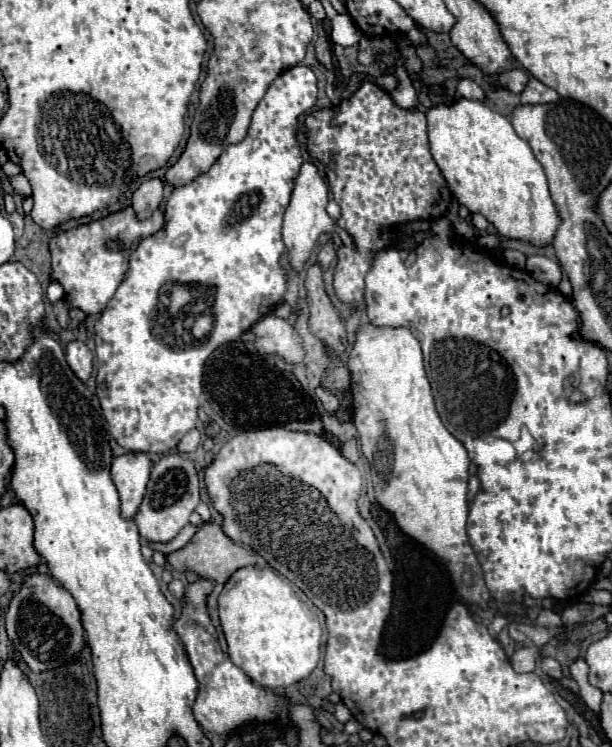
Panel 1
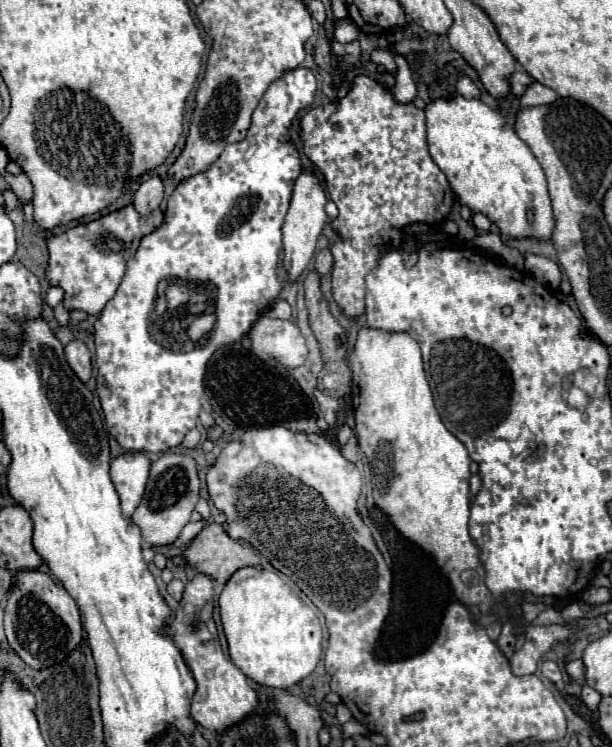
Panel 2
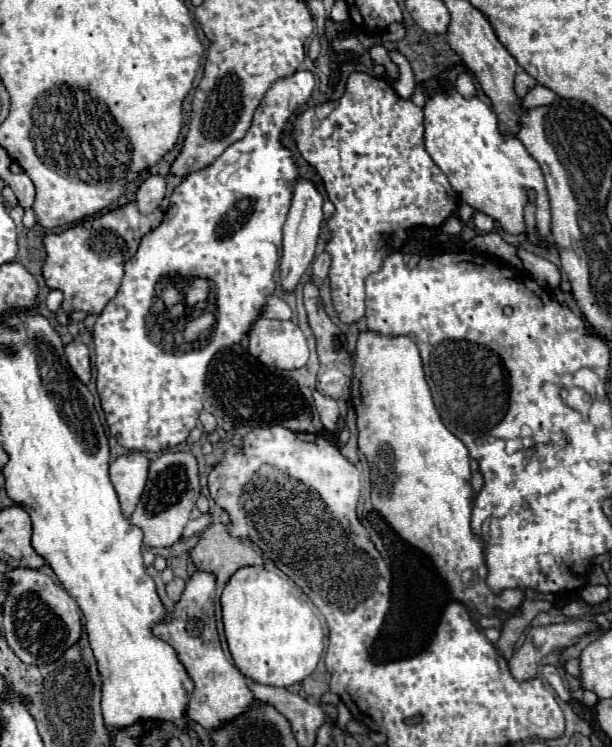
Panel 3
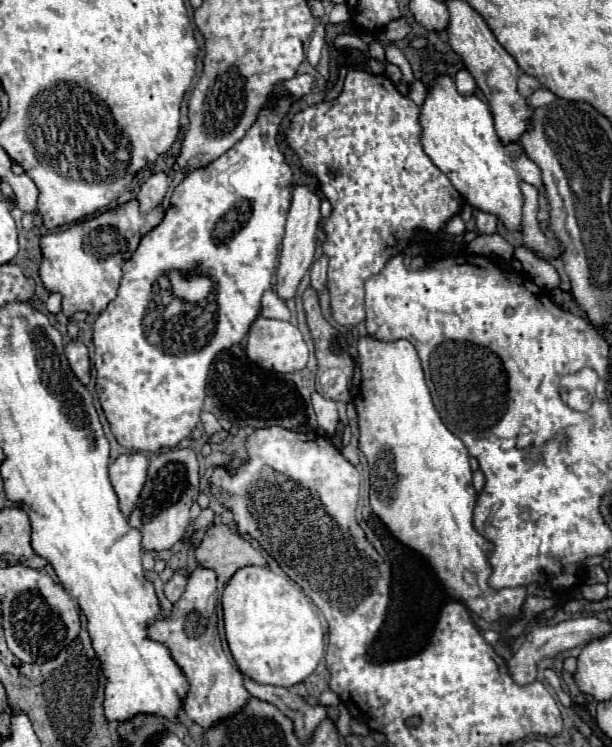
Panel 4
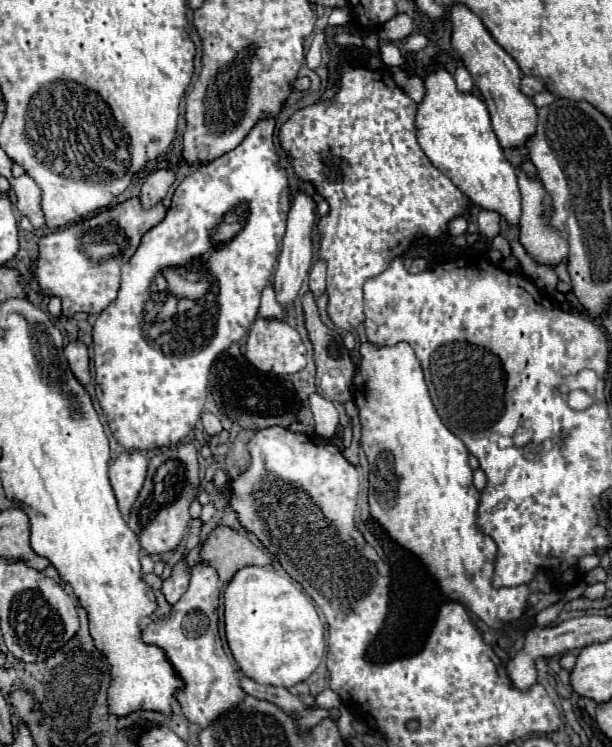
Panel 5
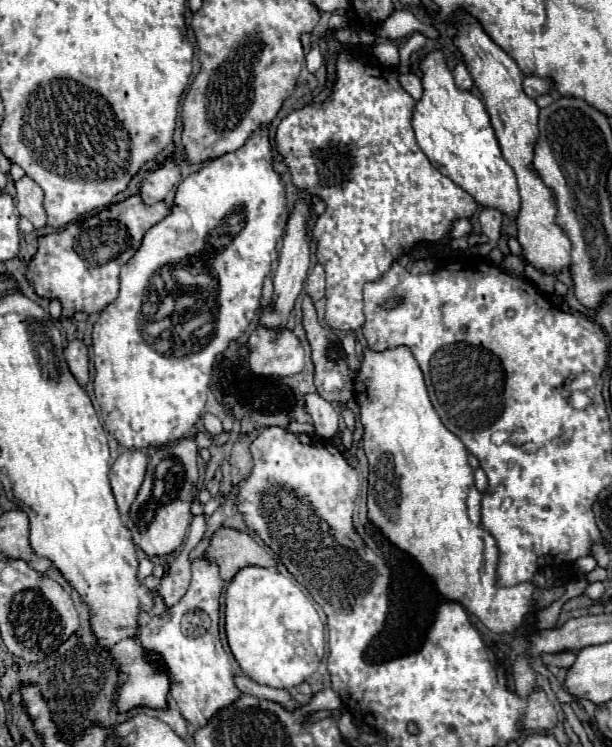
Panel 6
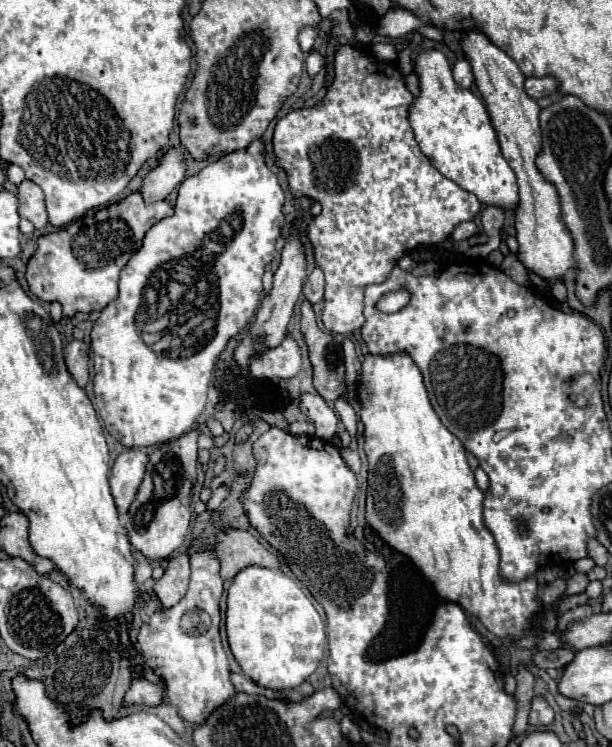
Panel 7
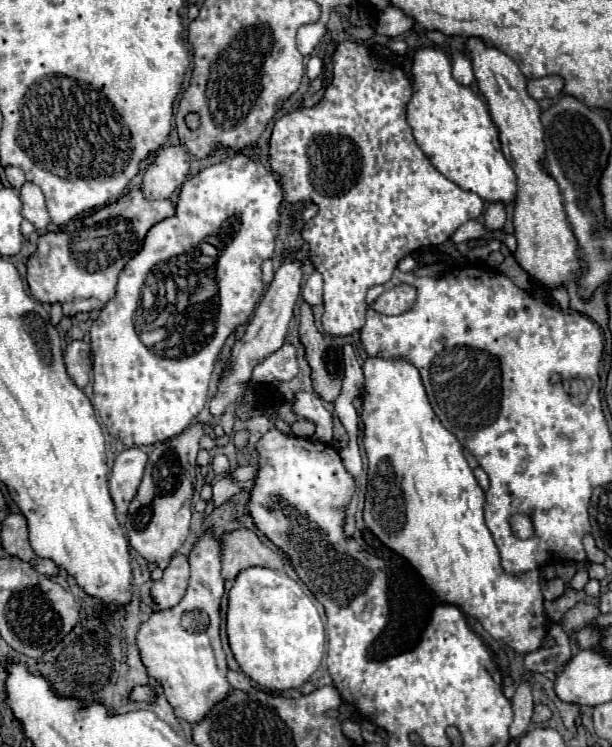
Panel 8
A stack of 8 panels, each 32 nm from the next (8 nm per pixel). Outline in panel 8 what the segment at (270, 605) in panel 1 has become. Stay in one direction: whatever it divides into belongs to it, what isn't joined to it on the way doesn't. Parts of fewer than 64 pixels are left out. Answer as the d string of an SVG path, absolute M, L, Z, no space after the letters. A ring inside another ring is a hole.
M288 559L284 568L282 572L254 566L240 572L228 594L226 617L230 648L242 672L276 692L300 688L320 666L326 644L324 607L298 584L301 581Z

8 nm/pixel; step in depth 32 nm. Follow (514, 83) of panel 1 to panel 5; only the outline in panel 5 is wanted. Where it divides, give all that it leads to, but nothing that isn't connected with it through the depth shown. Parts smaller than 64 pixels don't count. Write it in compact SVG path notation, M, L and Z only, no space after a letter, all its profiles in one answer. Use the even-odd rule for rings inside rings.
M524 76L522 78L522 82L520 82L520 90L526 94L526 96L536 96L536 94L540 94L540 92L544 92L544 90L548 90L546 88L546 84L540 80L540 78L534 78L534 76Z

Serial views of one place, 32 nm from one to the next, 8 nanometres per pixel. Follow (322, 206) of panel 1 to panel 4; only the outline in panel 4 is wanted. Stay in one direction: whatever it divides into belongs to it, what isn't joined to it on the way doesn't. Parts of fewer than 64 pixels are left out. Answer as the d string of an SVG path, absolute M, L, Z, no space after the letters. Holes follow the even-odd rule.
M298 186L292 196L292 206L288 212L288 222L286 222L286 234L282 242L282 252L280 252L280 264L276 272L276 286L274 290L280 292L280 300L290 300L296 296L296 290L306 276L312 260L314 260L314 240L316 240L316 230L320 226L320 198L310 192L306 186Z

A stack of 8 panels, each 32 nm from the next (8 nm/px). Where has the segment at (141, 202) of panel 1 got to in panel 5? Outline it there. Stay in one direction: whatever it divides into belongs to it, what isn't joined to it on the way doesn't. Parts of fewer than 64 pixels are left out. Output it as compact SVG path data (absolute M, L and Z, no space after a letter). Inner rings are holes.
M162 168L162 170L152 172L140 190L142 206L150 208L150 206L162 202L174 182L176 182L176 172L172 168Z

